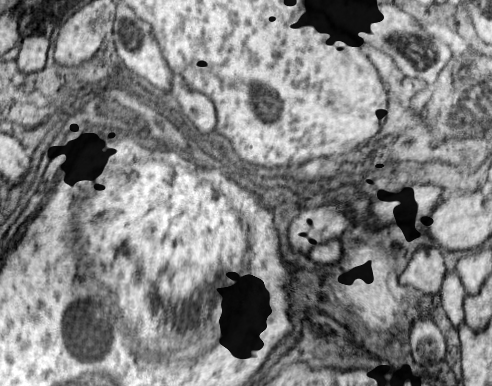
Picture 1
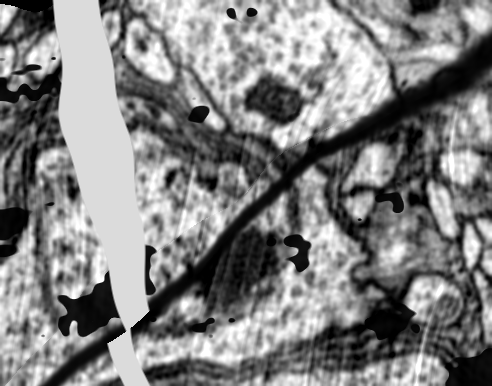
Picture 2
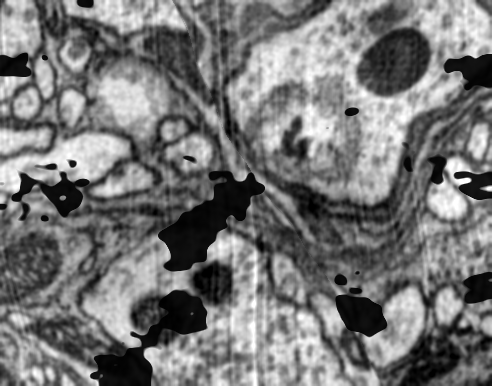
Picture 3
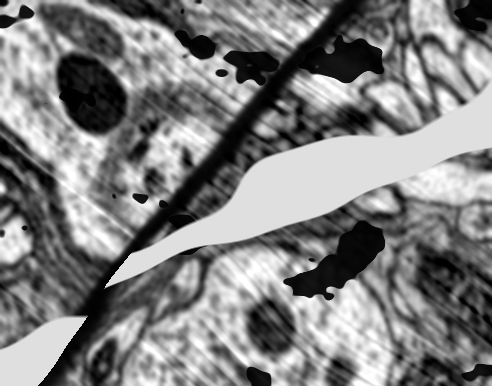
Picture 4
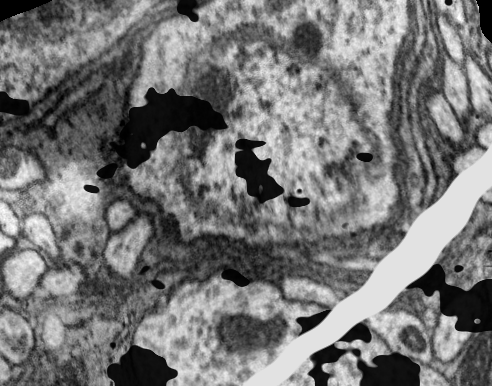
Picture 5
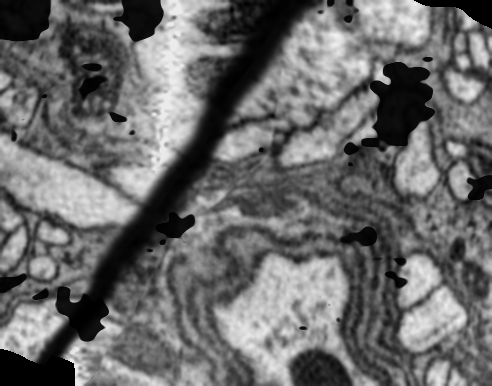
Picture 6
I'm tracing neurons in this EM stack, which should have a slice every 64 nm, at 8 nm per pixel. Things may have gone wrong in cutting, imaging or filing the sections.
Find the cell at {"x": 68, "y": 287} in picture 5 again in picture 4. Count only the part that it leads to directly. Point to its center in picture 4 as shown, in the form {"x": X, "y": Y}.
{"x": 380, "y": 199}

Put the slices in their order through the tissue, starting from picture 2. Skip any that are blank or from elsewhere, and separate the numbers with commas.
2, 5, 1, 4, 3, 6

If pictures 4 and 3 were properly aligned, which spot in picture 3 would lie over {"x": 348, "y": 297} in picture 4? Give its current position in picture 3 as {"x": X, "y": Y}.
{"x": 144, "y": 267}

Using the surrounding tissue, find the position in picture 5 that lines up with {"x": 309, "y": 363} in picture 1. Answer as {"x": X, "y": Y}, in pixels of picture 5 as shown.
{"x": 105, "y": 74}

